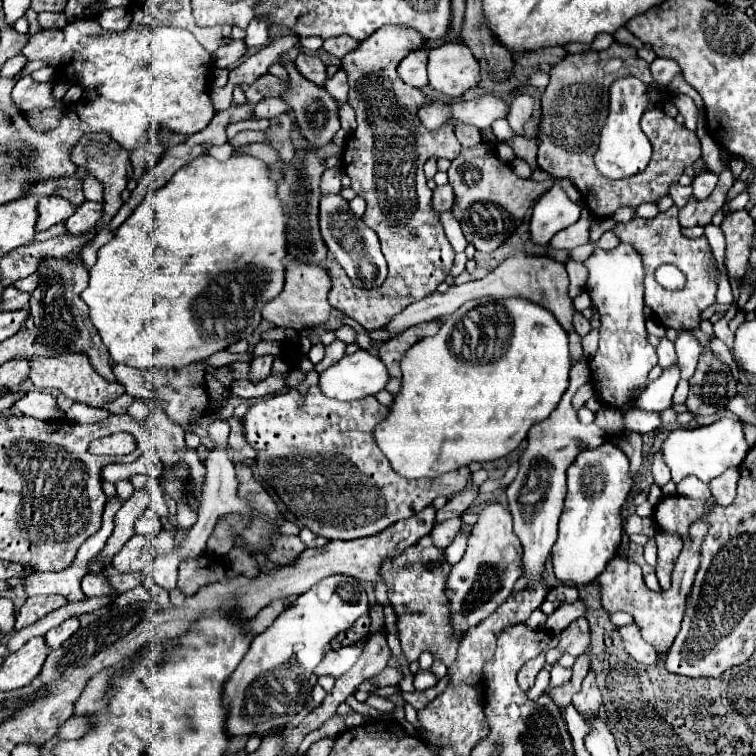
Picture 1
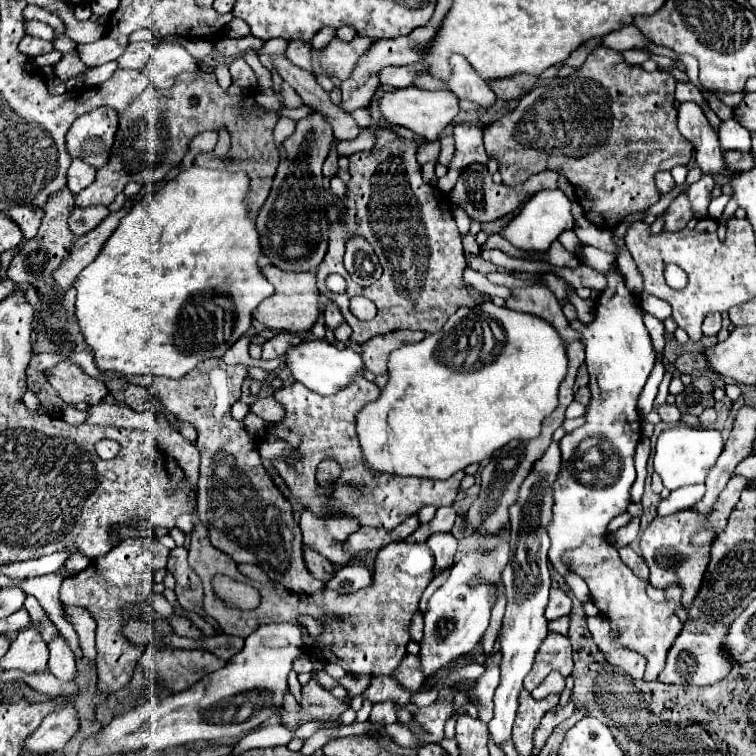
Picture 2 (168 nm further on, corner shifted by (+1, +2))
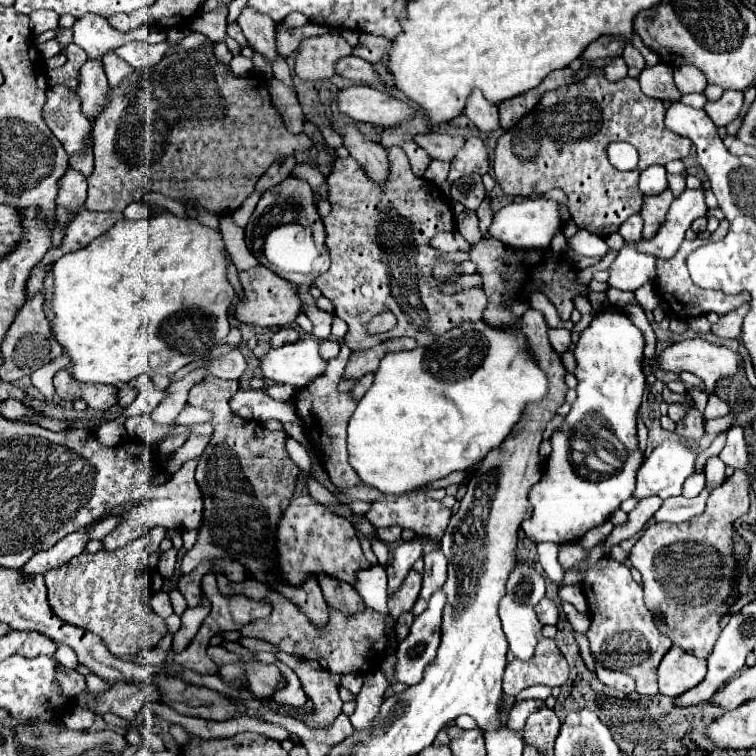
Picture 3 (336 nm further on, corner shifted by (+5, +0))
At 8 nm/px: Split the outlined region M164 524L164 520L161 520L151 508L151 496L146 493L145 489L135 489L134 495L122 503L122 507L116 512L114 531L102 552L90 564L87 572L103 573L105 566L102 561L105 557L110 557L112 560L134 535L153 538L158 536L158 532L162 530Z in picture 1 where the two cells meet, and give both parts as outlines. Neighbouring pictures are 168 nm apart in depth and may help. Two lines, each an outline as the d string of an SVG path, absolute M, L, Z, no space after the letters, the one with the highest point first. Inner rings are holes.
M135 489L134 495L122 503L122 507L116 512L114 516L114 531L112 531L112 535L108 538L102 552L90 564L87 572L103 573L105 569L102 563L103 559L110 557L112 560L122 546L135 535L134 523L136 523L138 516L147 507L151 507L151 496L146 493L145 489Z
M147 507L134 523L135 535L144 535L150 537L158 536L158 532L164 527L164 520L156 515L153 508Z

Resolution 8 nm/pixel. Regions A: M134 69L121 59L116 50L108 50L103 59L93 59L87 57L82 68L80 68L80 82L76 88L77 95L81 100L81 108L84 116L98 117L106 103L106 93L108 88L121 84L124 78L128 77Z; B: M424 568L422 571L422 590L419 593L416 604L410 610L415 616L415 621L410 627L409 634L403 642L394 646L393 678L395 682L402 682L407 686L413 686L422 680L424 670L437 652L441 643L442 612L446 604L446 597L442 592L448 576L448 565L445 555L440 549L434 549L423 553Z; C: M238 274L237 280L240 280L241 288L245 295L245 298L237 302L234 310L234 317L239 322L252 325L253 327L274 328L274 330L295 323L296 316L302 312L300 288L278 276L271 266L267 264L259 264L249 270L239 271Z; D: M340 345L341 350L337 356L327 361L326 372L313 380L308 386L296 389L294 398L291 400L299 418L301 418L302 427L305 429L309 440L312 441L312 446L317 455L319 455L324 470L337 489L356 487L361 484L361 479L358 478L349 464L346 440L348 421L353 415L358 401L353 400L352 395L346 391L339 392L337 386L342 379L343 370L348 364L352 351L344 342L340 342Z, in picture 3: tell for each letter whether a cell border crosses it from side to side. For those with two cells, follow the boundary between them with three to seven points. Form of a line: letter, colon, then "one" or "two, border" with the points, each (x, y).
A: two, border (102, 59), (103, 70), (110, 86)
B: two, border (441, 589), (438, 589), (428, 599), (425, 609), (416, 617)
C: one
D: one

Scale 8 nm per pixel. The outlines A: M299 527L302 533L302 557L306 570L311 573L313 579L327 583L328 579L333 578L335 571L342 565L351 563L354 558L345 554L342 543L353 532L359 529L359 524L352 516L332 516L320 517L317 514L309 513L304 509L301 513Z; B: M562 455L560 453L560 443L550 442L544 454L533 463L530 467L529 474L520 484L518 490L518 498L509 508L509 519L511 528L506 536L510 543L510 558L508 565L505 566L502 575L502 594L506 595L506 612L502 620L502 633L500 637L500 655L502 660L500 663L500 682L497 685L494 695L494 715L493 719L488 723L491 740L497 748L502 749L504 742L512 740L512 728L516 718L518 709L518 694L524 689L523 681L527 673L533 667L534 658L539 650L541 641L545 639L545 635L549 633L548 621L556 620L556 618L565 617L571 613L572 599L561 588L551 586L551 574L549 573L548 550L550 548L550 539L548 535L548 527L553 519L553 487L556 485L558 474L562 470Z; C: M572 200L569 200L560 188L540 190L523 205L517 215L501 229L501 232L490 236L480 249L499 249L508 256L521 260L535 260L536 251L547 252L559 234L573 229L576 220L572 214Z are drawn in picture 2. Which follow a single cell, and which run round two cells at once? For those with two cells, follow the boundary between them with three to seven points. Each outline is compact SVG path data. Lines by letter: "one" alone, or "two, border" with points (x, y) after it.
A: two, border (303, 545), (311, 546), (337, 567)
B: two, border (551, 586), (547, 605), (543, 613), (548, 620)
C: two, border (499, 233), (514, 246), (535, 251)

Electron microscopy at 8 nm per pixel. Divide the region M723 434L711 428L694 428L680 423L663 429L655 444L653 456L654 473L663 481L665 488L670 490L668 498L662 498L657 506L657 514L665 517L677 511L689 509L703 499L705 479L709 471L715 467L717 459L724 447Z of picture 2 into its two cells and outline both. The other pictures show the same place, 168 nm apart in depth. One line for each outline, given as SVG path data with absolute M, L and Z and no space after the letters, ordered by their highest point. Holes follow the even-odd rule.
M680 423L680 425L663 429L655 444L654 473L659 475L664 487L670 491L682 488L682 486L703 484L709 471L715 467L723 451L724 442L723 434L711 428L694 428Z
M704 483L682 486L682 488L670 491L668 498L662 498L659 502L657 514L665 517L677 511L689 509L695 506L695 503L703 499L705 491L706 487Z

